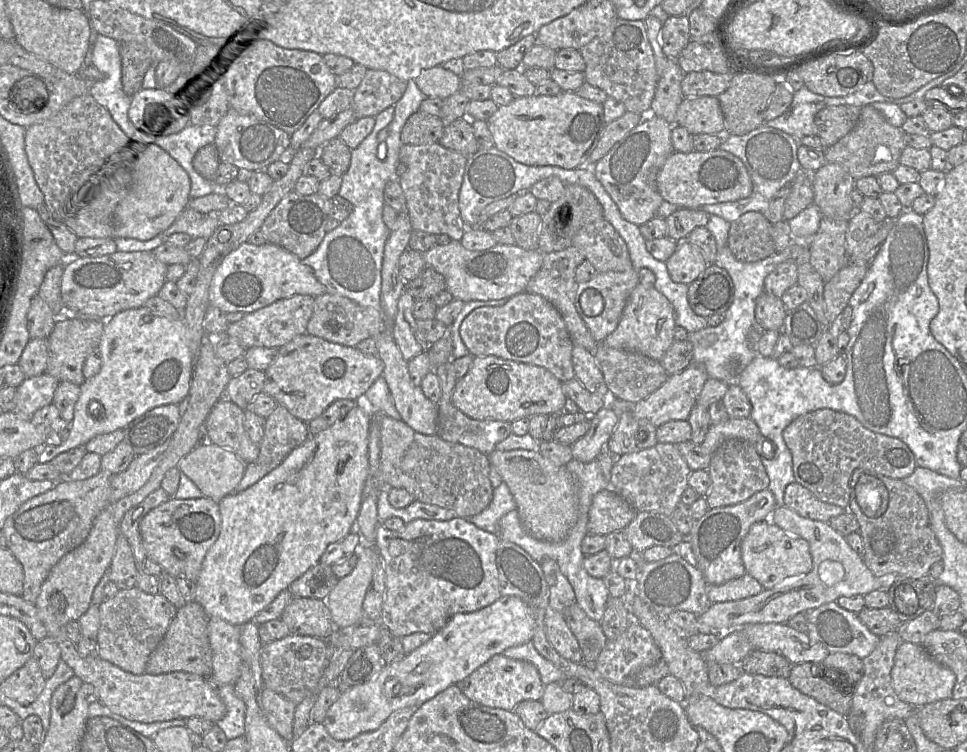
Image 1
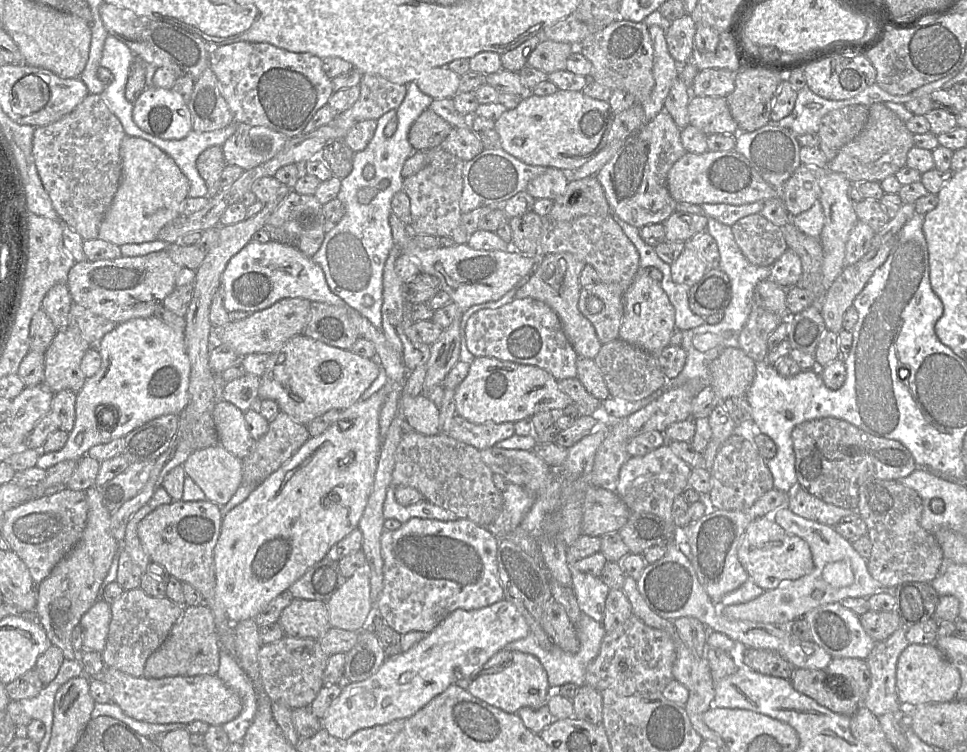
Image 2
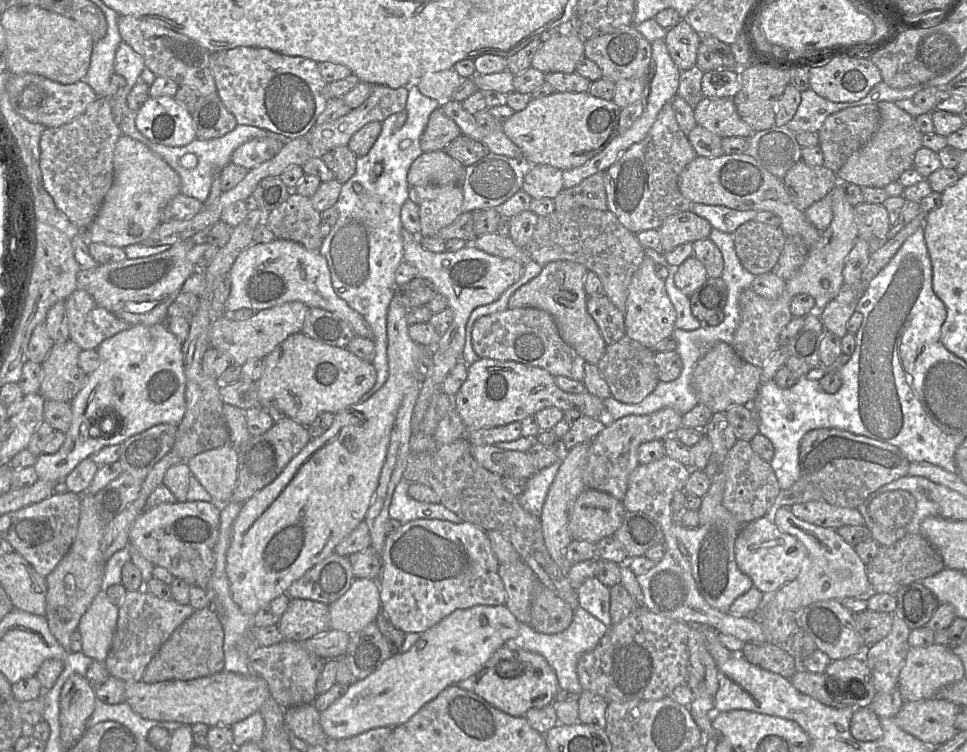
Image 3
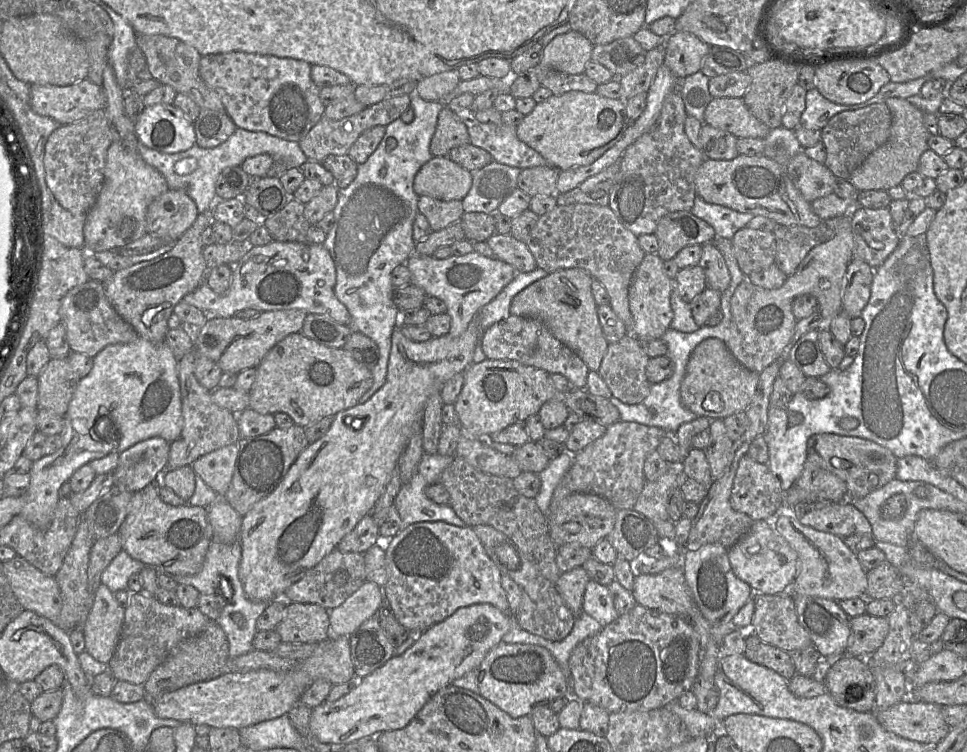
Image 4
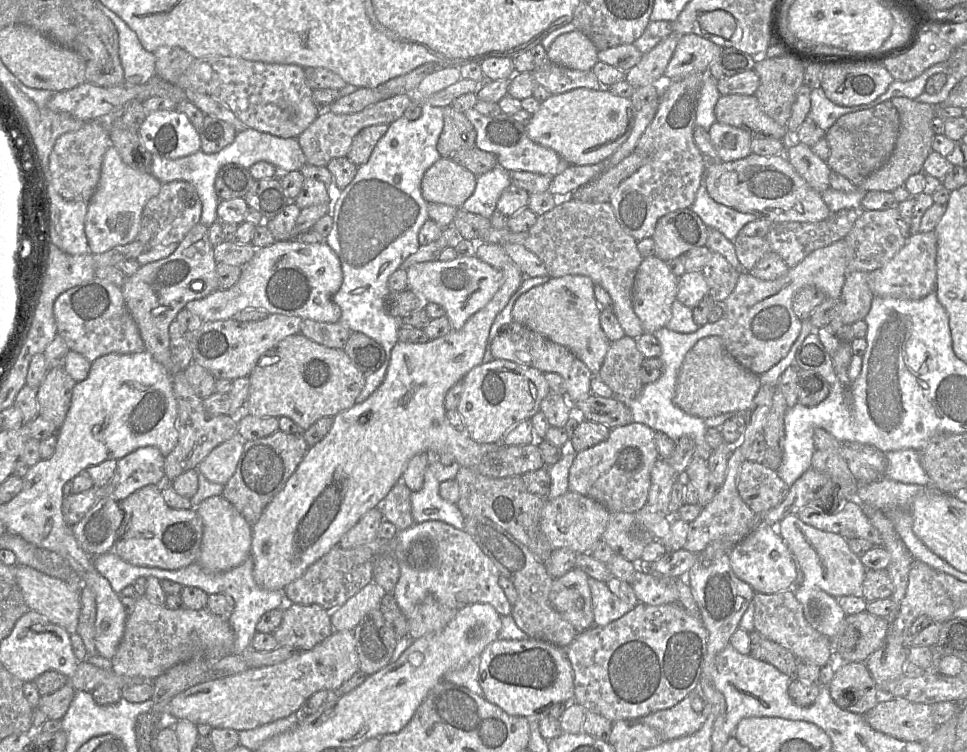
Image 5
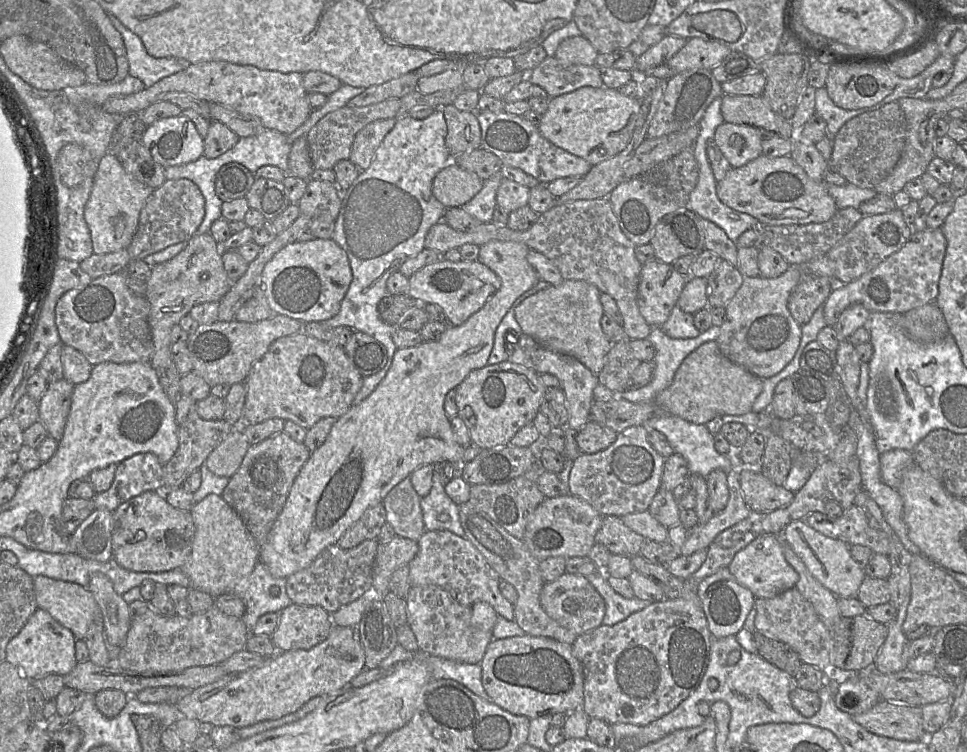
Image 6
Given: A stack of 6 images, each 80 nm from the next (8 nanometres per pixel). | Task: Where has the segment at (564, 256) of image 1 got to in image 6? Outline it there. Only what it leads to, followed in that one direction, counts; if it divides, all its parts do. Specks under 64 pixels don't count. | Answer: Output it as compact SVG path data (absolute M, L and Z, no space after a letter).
M564 280L562 284L551 285L527 297L515 309L515 319L522 332L532 337L541 346L580 361L595 376L601 372L612 344L602 331L601 318L604 315L598 288L583 280Z

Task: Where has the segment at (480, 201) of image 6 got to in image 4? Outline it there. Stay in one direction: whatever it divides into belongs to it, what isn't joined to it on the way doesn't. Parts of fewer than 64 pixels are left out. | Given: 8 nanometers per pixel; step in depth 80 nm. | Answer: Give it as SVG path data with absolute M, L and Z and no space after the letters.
M493 160L481 169L470 171L472 185L462 200L464 212L496 213L501 202L517 188L521 170Z

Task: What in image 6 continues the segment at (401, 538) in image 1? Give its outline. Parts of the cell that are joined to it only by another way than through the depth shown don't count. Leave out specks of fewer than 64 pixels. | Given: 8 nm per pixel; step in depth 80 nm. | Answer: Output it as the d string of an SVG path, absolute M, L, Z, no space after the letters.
M426 530L417 543L418 552L408 563L410 587L433 584L447 591L461 605L486 602L498 615L514 620L514 605L499 590L501 578L466 537L447 530Z

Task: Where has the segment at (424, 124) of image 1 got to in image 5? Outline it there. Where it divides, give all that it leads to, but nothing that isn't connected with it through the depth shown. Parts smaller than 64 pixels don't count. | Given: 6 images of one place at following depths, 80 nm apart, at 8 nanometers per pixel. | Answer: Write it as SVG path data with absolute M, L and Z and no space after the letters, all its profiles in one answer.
M451 105L443 107L443 130L437 142L441 157L450 158L460 149L475 146L476 131L465 114L455 110Z

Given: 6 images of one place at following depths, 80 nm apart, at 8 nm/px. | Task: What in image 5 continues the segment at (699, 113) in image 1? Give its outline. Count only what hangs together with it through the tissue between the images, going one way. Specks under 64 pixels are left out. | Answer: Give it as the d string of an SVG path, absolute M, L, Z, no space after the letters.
M721 95L714 108L716 122L748 131L752 138L783 139L788 130L770 118L754 95Z

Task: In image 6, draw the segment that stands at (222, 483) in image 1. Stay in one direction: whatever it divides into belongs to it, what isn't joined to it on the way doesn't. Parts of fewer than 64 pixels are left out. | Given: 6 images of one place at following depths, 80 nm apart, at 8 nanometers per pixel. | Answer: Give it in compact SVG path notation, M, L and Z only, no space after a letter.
M234 426L230 434L209 454L205 465L216 476L231 478L239 469L249 446L241 426Z

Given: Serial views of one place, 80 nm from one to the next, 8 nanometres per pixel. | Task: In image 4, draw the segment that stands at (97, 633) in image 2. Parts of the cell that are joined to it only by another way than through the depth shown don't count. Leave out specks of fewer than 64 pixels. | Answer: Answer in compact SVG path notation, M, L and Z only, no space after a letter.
M100 584L90 610L81 626L85 651L107 664L117 647L124 620L124 608L107 586Z

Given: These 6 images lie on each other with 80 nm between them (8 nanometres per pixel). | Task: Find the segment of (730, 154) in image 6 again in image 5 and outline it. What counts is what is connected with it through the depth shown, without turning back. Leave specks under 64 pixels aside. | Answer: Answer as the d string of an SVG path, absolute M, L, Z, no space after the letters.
M715 122L707 131L722 162L732 162L751 154L752 135L743 129Z

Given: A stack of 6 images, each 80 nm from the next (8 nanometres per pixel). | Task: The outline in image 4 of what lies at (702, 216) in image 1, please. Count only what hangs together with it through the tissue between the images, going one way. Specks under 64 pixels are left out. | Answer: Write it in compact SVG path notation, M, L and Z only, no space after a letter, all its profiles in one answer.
M685 210L661 217L654 234L658 240L657 254L663 261L672 260L686 246L713 242L715 238L711 225Z

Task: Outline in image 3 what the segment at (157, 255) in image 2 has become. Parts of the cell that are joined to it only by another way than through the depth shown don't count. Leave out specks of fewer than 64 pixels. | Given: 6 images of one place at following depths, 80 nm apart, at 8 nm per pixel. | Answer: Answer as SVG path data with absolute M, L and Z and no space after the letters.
M187 239L152 256L127 258L120 262L99 264L93 269L81 269L77 275L78 288L86 290L99 306L130 325L163 323L168 316L168 307L176 300L186 279L196 271L187 259L187 252L194 245Z

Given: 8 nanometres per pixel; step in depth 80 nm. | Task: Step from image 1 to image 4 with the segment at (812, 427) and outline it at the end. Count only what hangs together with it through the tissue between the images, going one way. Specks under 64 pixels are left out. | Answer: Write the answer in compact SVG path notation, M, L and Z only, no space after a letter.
M820 433L807 442L806 461L815 462L842 479L847 486L847 501L865 497L896 478L897 457L887 448L867 439Z

